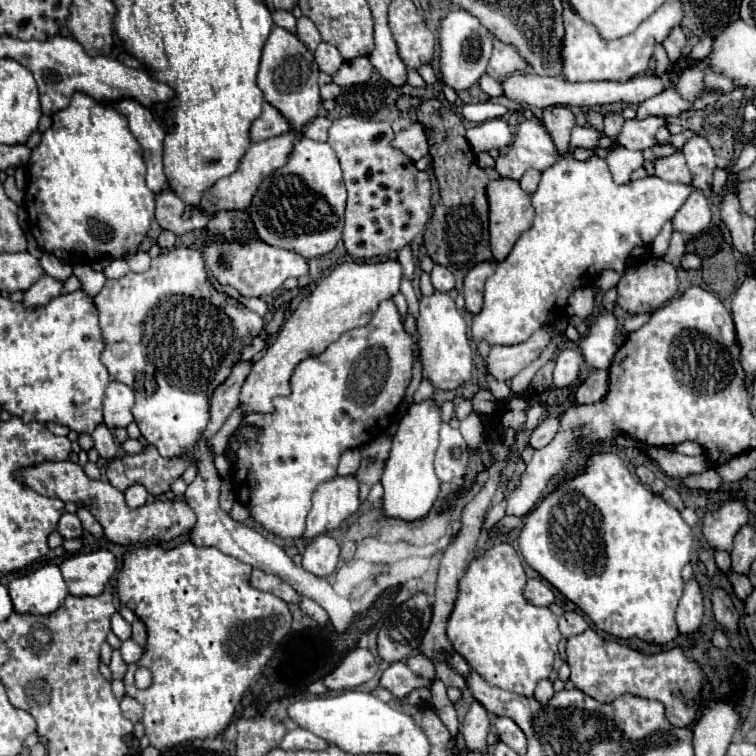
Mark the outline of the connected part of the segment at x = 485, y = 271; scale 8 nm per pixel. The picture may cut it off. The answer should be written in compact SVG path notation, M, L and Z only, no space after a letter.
M484 261L478 263L476 267L472 267L472 271L468 271L468 275L464 277L464 299L466 299L466 309L476 315L482 309L482 295L484 295L484 283L486 279L494 273L494 263L492 261Z

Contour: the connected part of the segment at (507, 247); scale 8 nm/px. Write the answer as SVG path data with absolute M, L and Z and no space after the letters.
M498 177L486 187L488 207L490 207L490 247L496 261L504 261L512 251L518 237L532 225L534 207L530 203L530 195L520 187L520 181L510 177Z

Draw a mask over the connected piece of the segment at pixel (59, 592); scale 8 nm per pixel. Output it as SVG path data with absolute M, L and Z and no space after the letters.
M42 565L34 573L14 579L8 585L14 611L48 615L54 613L68 595L68 585L58 565Z

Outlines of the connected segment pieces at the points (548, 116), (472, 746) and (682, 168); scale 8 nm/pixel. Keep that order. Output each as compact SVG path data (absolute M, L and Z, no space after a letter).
M564 105L546 107L544 109L544 125L546 125L548 133L552 135L558 151L560 153L568 151L570 131L574 127L574 113L570 111L570 107L564 107Z
M474 701L470 711L464 717L464 723L460 727L460 735L466 743L466 751L480 751L486 753L486 737L488 737L488 729L490 729L490 719L486 709Z
M676 151L668 157L654 159L654 175L670 183L686 183L686 185L692 183L692 173L688 171L682 151Z

